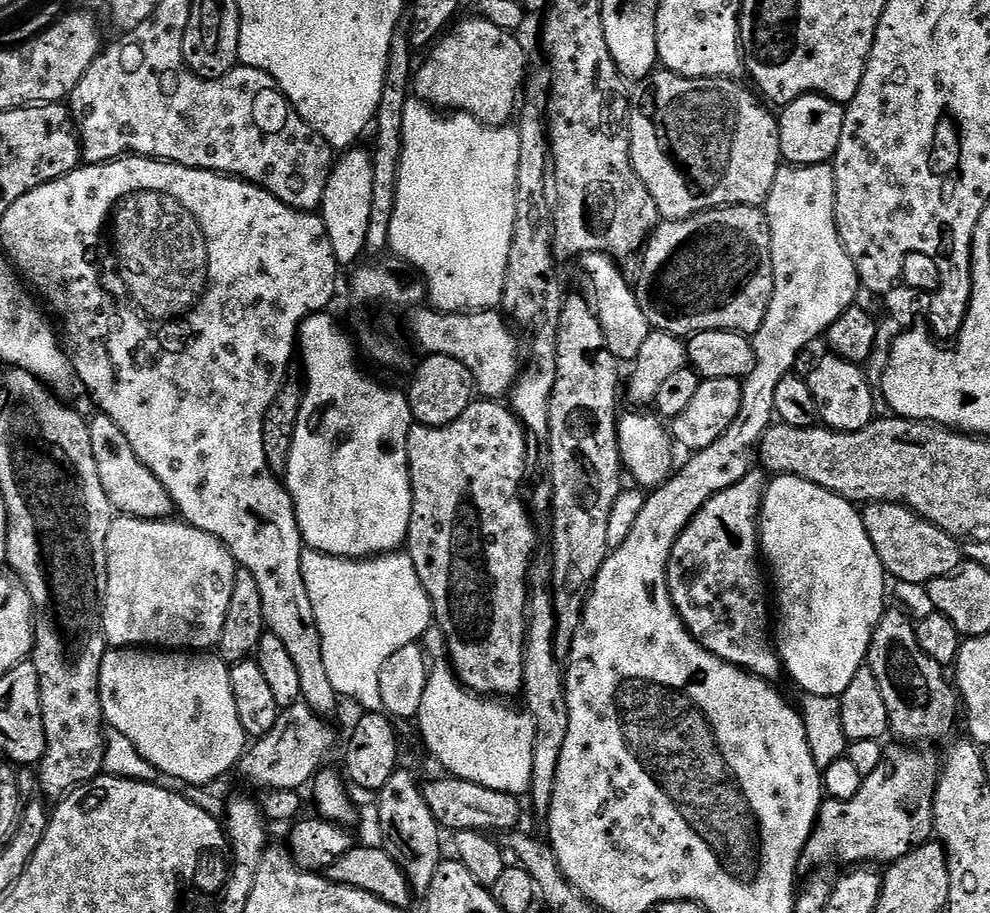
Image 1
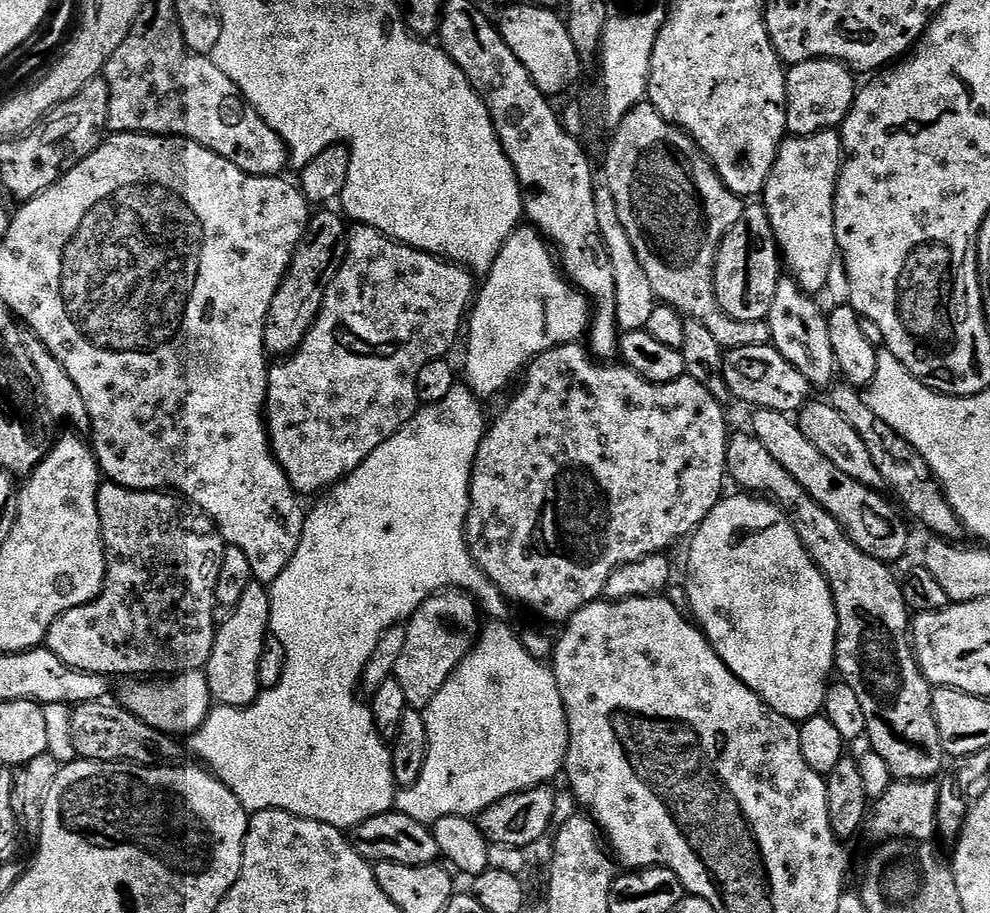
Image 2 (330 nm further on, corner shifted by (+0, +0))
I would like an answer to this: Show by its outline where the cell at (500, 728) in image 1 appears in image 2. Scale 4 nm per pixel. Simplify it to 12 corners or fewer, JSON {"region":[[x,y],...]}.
{"region":[[504,622],[423,709],[395,811],[475,818],[561,775],[556,675]]}

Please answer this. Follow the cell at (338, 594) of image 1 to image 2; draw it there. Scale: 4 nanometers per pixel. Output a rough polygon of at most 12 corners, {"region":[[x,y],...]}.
{"region":[[481,401],[423,405],[303,517],[271,584],[282,678],[187,737],[250,814],[393,811],[355,696],[445,590]]}

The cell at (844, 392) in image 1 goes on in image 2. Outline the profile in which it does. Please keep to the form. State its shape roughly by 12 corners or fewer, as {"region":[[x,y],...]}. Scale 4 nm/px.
{"region":[[776,283],[772,347],[813,388],[837,379],[825,309]]}

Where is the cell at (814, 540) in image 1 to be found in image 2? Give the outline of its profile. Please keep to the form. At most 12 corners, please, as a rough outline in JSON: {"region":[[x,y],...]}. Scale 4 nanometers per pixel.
{"region":[[725,495],[687,611],[779,716],[824,710],[828,580],[783,508]]}

